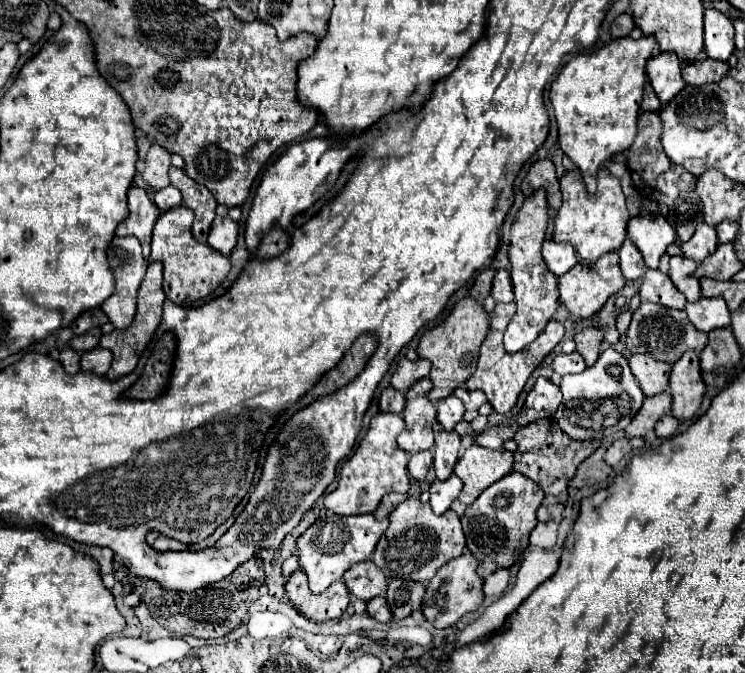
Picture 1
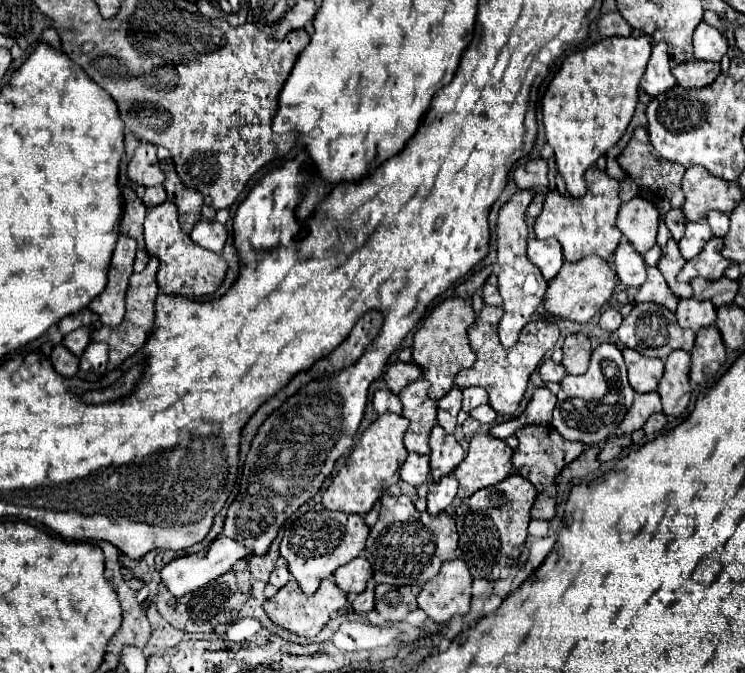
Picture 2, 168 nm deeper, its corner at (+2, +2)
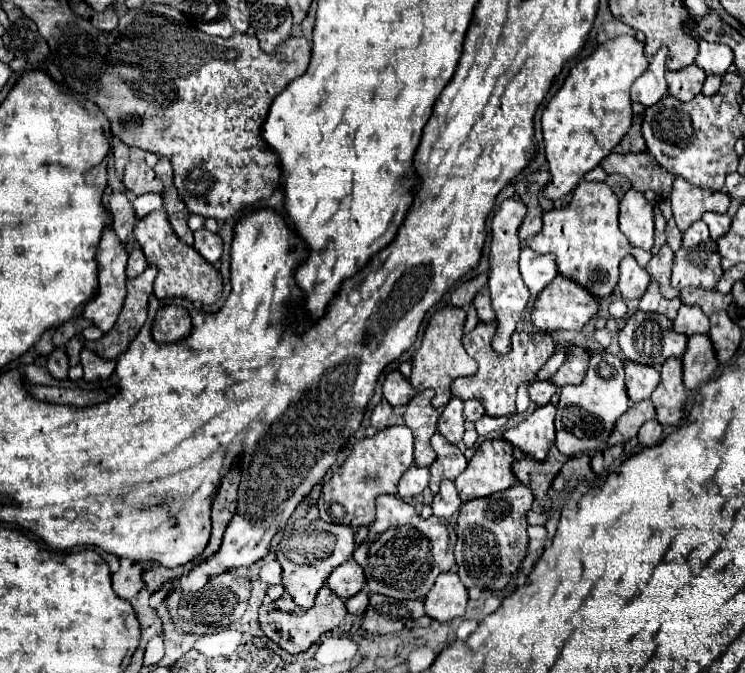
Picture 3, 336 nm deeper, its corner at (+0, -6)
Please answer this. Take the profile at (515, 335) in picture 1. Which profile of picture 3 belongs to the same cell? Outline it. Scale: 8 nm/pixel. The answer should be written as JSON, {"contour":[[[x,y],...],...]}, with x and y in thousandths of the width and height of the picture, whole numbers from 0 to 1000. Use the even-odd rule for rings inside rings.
{"contour":[[[681,296],[672,302],[670,314],[662,322],[662,346],[659,346],[659,373],[656,373],[656,441],[659,441],[659,456],[664,462],[664,480],[667,492],[662,501],[662,522],[670,527],[678,527],[686,516],[686,498],[694,486],[694,477],[699,474],[702,459],[707,456],[713,438],[697,409],[694,385],[697,385],[697,352],[694,340],[702,331],[707,316],[707,308],[697,296]]]}

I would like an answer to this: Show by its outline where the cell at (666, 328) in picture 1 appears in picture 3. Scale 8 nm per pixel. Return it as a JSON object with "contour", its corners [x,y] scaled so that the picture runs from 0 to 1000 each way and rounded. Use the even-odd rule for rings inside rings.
{"contour":[[[852,462],[842,474],[839,486],[831,495],[831,513],[834,513],[834,522],[836,522],[839,533],[852,536],[852,539],[863,539],[863,542],[874,542],[879,548],[887,548],[893,533],[898,533],[898,530],[911,530],[914,533],[914,527],[917,527],[917,522],[922,516],[922,501],[914,498],[914,495],[906,495],[903,480],[893,468]]]}

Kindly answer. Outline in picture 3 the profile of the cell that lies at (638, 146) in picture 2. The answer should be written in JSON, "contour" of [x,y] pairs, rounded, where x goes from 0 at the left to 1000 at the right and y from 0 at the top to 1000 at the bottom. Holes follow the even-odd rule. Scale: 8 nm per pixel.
{"contour":[[[868,224],[866,227],[820,227],[815,230],[815,236],[809,236],[807,248],[812,257],[831,257],[842,263],[850,281],[860,287],[877,284],[890,296],[898,293],[901,272],[906,266],[906,260],[890,254],[890,248],[885,248],[885,242],[879,242],[879,236],[874,236]]]}

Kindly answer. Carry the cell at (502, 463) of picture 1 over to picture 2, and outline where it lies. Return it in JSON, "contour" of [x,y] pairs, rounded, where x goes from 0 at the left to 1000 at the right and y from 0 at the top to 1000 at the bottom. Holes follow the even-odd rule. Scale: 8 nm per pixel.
{"contour":[[[635,646],[624,682],[611,694],[616,715],[616,741],[632,738],[638,730],[664,721],[686,706],[686,664],[659,646]]]}

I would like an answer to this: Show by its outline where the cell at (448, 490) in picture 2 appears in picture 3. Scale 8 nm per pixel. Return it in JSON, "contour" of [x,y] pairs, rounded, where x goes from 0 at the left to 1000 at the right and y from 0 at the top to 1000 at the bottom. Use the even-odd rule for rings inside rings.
{"contour":[[[595,712],[592,730],[584,736],[579,753],[581,753],[581,765],[592,768],[592,771],[603,771],[619,753],[619,741],[613,736],[613,727],[611,727],[608,715]]]}

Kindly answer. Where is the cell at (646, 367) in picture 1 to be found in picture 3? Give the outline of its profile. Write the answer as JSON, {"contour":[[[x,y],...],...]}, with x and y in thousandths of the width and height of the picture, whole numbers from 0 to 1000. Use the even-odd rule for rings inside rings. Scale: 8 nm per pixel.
{"contour":[[[839,536],[839,575],[850,599],[868,596],[885,569],[885,551],[868,542]]]}

